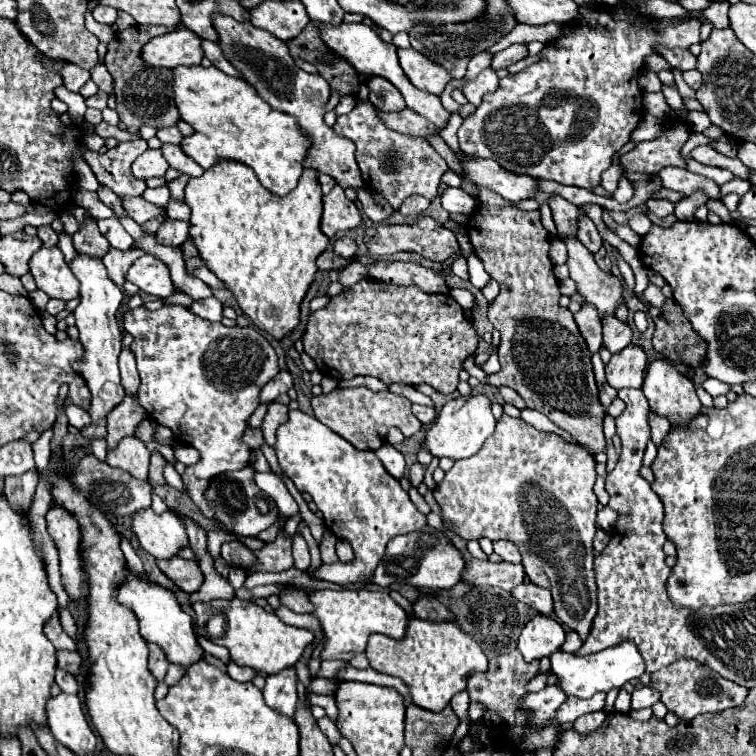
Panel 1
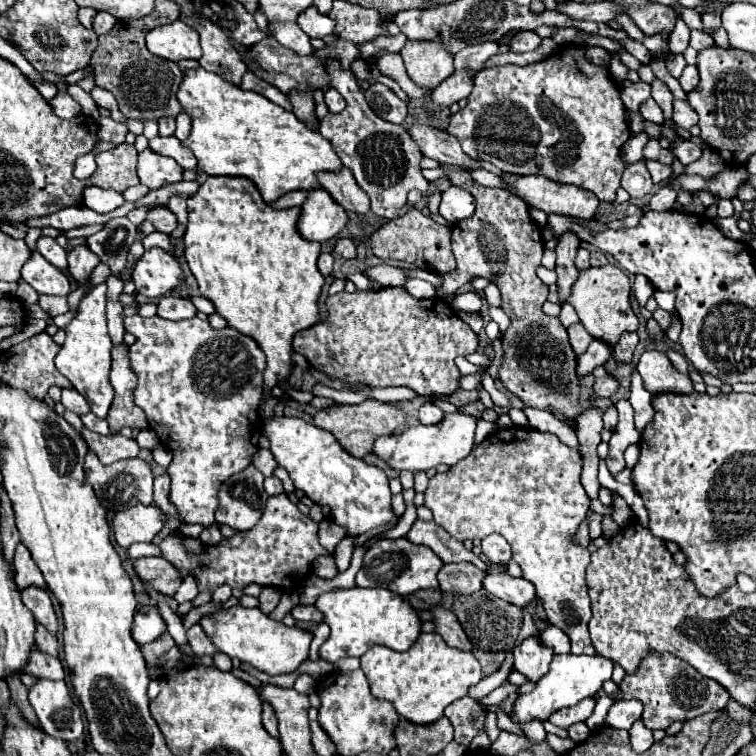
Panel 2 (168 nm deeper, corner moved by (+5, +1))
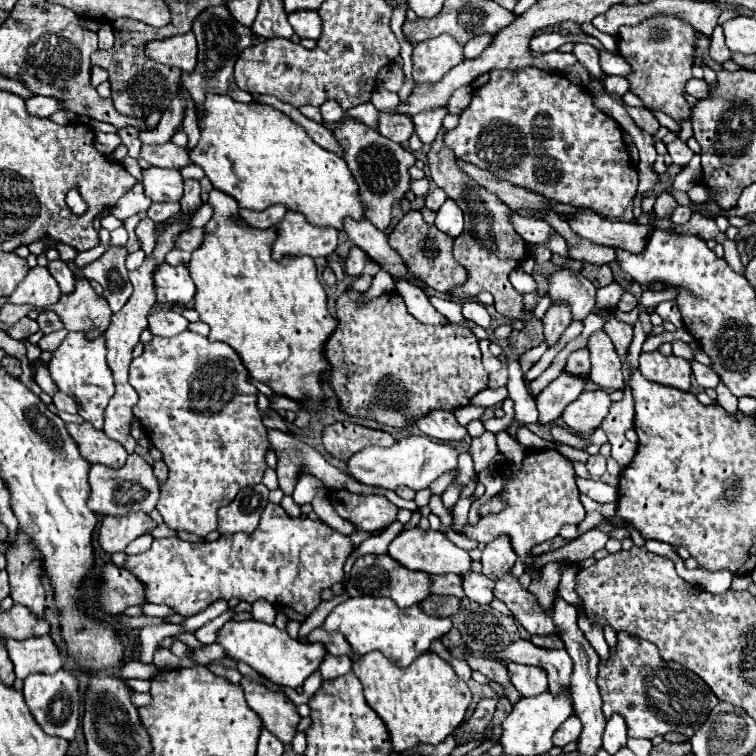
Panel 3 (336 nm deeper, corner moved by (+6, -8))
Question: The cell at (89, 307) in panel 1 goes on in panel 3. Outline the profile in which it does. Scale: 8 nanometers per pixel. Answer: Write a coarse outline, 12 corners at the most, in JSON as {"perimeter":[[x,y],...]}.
{"perimeter":[[69,332],[53,352],[57,388],[93,428],[115,392],[105,332]]}

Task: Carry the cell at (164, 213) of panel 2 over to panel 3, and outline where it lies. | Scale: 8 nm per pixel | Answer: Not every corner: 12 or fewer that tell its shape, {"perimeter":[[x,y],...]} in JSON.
{"perimeter":[[201,228],[177,236],[177,248],[193,252],[203,240]]}

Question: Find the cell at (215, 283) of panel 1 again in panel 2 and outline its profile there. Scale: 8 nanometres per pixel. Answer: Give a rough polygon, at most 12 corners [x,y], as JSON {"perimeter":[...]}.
{"perimeter":[[174,193],[168,209],[178,217],[174,239],[184,237],[186,227],[186,199],[190,195]]}

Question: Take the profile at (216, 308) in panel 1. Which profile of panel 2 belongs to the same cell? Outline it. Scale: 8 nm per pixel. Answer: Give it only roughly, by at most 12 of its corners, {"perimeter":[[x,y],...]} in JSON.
{"perimeter":[[168,295],[158,299],[156,315],[184,321],[196,315],[190,299]]}

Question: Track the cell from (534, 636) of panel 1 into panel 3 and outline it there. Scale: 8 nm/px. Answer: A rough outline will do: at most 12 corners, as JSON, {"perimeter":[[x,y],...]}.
{"perimeter":[[507,666],[511,684],[521,696],[537,696],[547,688],[543,668]]}

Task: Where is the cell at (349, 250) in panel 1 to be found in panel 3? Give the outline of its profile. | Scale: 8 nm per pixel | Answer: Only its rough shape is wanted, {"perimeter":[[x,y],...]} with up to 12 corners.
{"perimeter":[[353,246],[345,258],[345,274],[359,276],[369,256]]}

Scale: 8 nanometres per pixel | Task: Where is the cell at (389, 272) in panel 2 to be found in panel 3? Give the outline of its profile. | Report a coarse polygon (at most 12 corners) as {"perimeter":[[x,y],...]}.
{"perimeter":[[395,280],[395,292],[409,314],[425,324],[447,324],[425,292],[407,280]]}

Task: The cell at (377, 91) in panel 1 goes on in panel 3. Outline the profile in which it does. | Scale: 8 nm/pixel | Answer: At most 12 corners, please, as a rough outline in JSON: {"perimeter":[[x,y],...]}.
{"perimeter":[[379,112],[377,132],[407,142],[413,122],[401,112]]}

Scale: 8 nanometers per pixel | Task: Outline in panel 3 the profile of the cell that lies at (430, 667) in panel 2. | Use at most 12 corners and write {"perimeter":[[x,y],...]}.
{"perimeter":[[381,652],[353,660],[393,752],[439,744],[471,690],[423,652],[399,668]]}

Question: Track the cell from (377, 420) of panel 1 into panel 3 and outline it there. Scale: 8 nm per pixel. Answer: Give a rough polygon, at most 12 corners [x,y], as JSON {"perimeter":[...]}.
{"perimeter":[[355,422],[323,430],[325,450],[349,460],[365,446],[393,446],[389,432]]}

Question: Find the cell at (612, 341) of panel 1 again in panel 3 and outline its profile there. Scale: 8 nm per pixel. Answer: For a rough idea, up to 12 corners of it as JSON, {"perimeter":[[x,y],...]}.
{"perimeter":[[561,372],[539,396],[539,422],[555,422],[589,378]]}

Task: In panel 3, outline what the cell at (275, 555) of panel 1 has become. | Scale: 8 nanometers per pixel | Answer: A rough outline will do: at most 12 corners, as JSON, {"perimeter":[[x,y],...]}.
{"perimeter":[[269,502],[253,534],[153,540],[147,602],[219,598],[309,616],[351,540]]}

